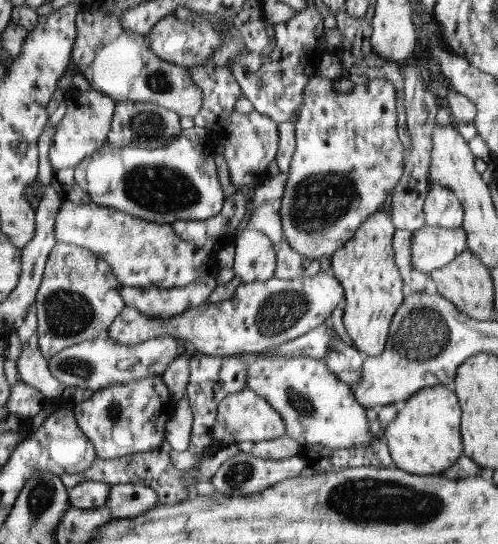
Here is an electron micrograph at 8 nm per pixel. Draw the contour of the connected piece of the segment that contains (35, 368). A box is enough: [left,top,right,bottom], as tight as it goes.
[16,305,69,399]

